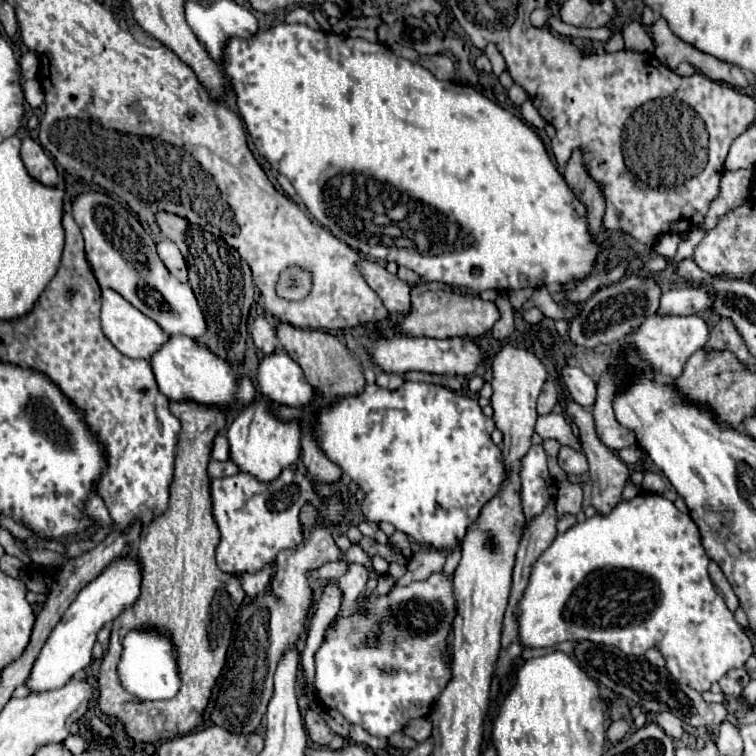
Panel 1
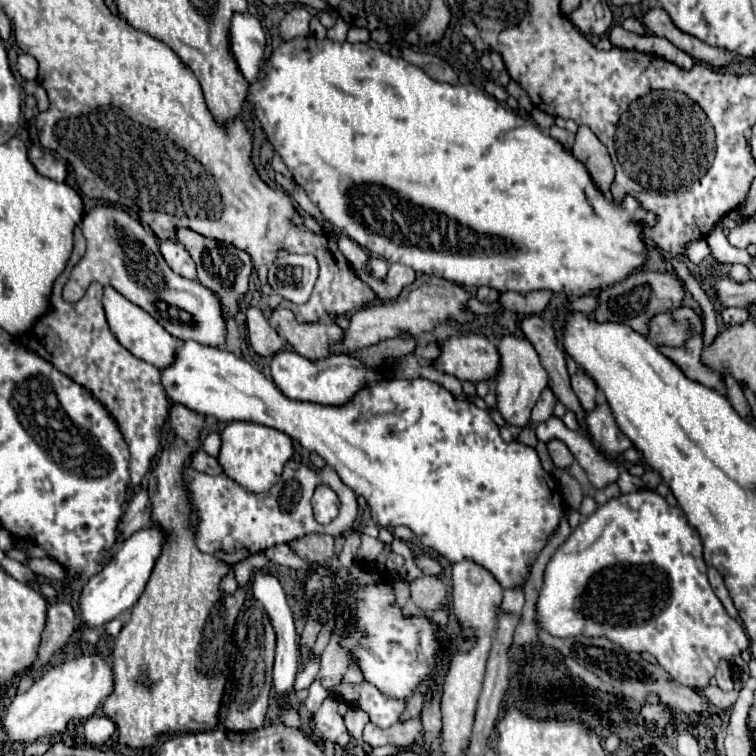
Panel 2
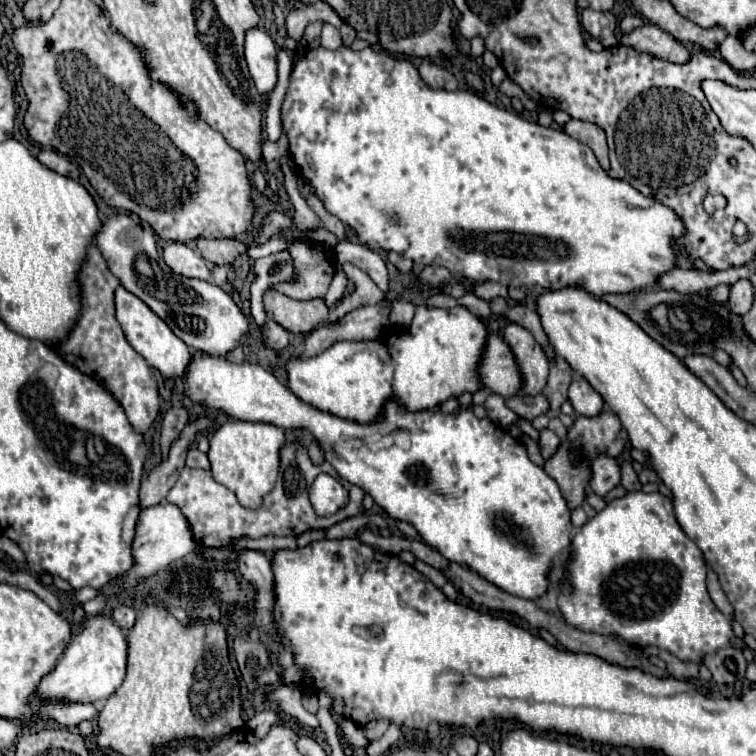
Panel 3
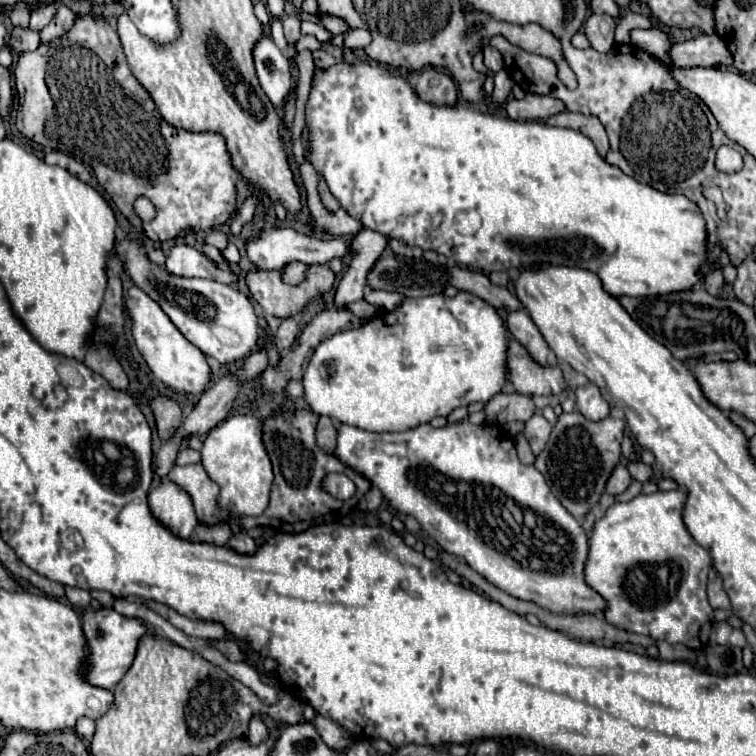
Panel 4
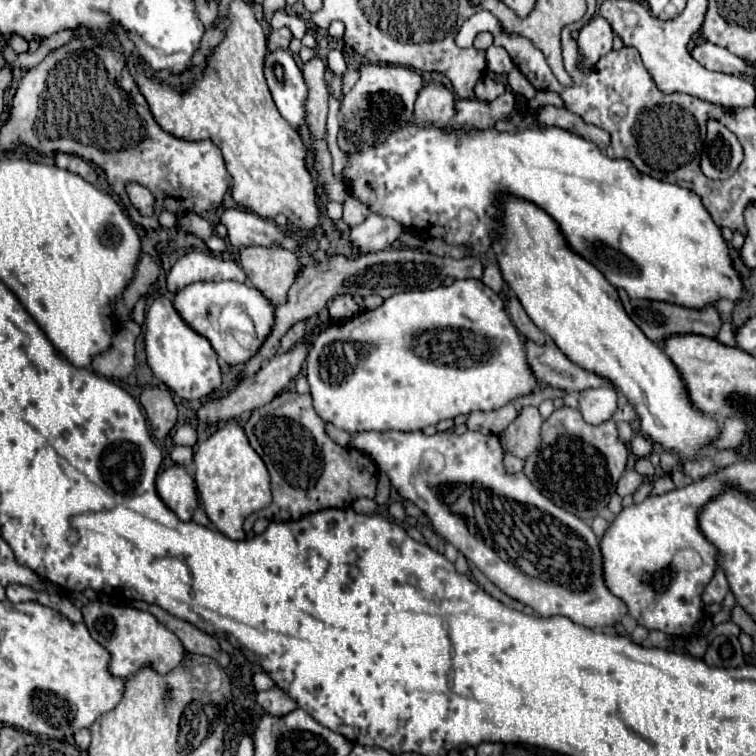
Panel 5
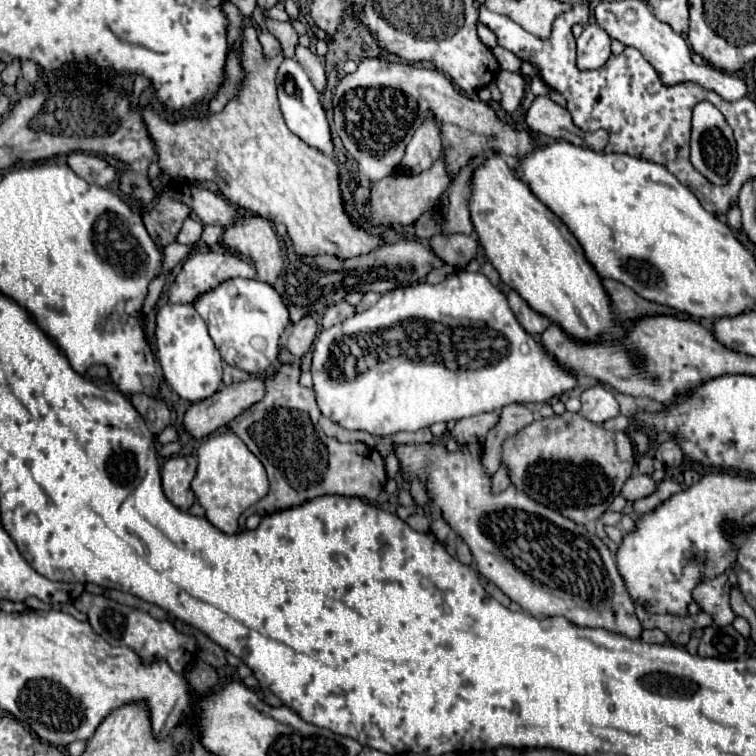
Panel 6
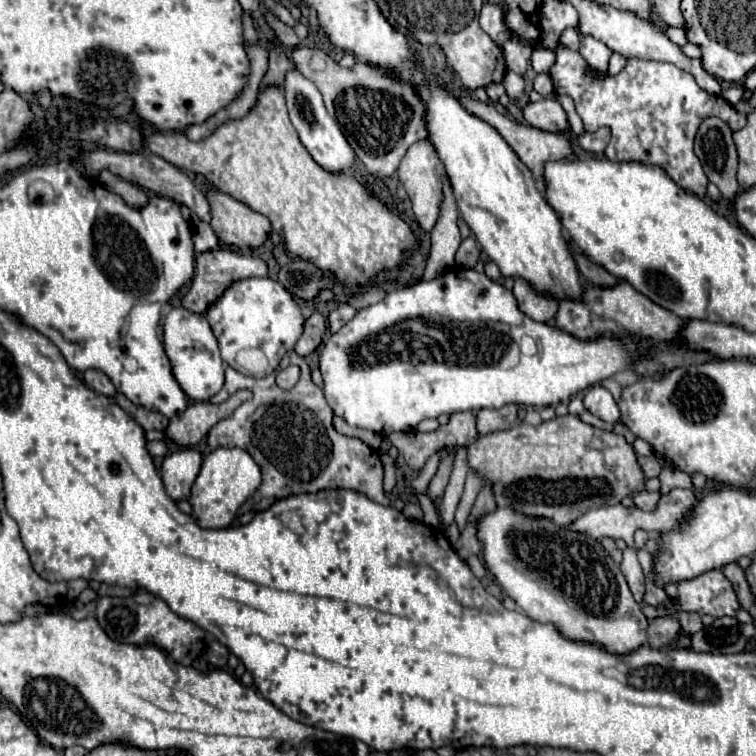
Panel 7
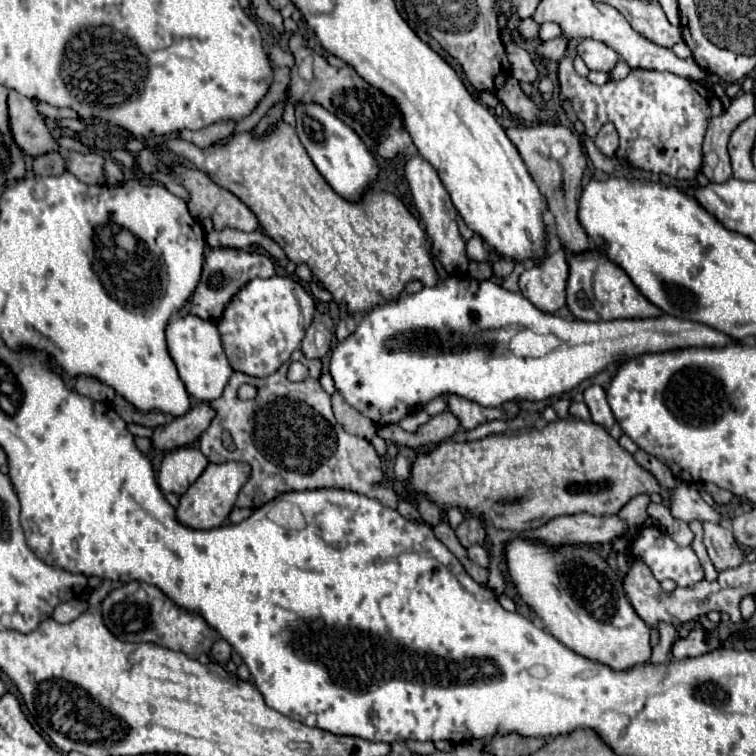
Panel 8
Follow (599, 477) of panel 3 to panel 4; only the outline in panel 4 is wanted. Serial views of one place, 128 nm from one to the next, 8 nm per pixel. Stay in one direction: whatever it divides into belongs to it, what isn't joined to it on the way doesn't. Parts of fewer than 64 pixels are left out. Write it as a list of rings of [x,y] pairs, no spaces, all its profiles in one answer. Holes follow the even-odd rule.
[[[618,464],[618,466],[616,466],[616,472],[612,472],[612,476],[610,476],[610,480],[608,480],[608,488],[606,488],[606,492],[612,494],[612,496],[622,494],[622,492],[628,490],[630,482],[632,482],[630,472],[626,470],[624,464]]]

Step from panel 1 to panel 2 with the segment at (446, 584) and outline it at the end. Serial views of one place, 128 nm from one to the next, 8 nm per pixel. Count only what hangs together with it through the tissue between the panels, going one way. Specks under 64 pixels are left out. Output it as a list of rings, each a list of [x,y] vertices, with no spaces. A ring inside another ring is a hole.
[[[362,682],[356,686],[348,686],[348,684],[340,684],[340,696],[346,702],[356,702],[360,708],[364,708],[370,714],[370,720],[374,724],[378,724],[380,728],[388,728],[392,724],[396,724],[400,712],[404,710],[404,702],[402,700],[392,700],[382,696],[372,684]]]

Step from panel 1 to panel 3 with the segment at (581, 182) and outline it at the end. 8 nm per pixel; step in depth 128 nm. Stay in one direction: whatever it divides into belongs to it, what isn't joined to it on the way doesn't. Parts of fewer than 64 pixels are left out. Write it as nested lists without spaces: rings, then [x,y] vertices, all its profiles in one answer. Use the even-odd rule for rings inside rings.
[[[572,118],[570,122],[562,124],[562,130],[568,132],[568,136],[572,136],[572,138],[584,142],[584,144],[588,144],[594,150],[594,154],[596,154],[596,158],[598,158],[598,162],[600,162],[600,166],[604,170],[610,168],[610,164],[608,164],[606,134],[604,134],[604,130],[600,126],[596,126],[594,122],[584,122],[584,120],[574,120]]]

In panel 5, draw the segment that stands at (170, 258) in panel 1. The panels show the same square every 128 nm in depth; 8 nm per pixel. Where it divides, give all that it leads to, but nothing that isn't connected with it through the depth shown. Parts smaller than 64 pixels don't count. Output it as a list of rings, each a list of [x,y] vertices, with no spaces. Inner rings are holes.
[[[192,250],[172,266],[166,278],[170,294],[176,294],[178,290],[194,282],[212,282],[212,280],[246,282],[246,272],[236,260],[224,260],[214,254]]]

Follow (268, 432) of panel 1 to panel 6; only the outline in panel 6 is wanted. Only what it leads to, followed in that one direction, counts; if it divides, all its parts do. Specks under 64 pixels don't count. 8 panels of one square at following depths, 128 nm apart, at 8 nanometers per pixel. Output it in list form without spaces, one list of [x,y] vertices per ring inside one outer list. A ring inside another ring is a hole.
[[[222,432],[198,448],[198,472],[192,480],[192,492],[206,510],[208,522],[226,534],[234,534],[238,530],[238,516],[266,496],[268,478],[262,462],[246,448],[246,444],[236,434]]]

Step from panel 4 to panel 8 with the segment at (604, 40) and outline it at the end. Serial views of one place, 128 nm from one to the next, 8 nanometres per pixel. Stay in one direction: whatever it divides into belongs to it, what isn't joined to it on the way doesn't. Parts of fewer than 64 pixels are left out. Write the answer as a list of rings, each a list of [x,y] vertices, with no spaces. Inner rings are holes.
[[[592,38],[580,40],[576,46],[576,54],[584,60],[584,64],[590,70],[602,70],[602,72],[610,72],[620,60],[620,54],[616,50]]]

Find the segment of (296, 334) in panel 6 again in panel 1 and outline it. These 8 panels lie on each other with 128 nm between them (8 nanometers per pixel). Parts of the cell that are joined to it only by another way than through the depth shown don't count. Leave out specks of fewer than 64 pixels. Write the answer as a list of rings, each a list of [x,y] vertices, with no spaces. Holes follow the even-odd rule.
[[[256,316],[254,324],[252,324],[252,340],[254,346],[262,352],[262,354],[272,354],[276,350],[278,338],[276,338],[276,330],[268,324],[268,320],[264,316]]]

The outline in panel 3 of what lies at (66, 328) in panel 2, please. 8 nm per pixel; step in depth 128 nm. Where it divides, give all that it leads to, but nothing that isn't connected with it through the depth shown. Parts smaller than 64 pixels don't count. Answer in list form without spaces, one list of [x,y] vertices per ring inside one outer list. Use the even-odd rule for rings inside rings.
[[[90,244],[88,260],[78,278],[82,282],[82,296],[84,296],[80,320],[72,328],[68,340],[62,342],[60,346],[54,346],[54,350],[68,364],[76,366],[80,372],[100,380],[120,400],[132,428],[144,434],[158,416],[158,408],[160,408],[156,376],[154,370],[146,364],[146,360],[130,346],[130,342],[122,332],[122,326],[116,320],[114,292],[120,286],[120,280],[110,272],[96,244]]]

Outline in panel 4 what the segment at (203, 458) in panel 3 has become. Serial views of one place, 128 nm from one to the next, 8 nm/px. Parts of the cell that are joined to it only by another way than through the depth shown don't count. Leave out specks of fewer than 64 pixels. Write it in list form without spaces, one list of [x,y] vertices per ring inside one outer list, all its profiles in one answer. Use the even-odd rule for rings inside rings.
[[[182,448],[176,456],[176,466],[186,466],[186,464],[196,464],[200,462],[200,452],[192,448]]]

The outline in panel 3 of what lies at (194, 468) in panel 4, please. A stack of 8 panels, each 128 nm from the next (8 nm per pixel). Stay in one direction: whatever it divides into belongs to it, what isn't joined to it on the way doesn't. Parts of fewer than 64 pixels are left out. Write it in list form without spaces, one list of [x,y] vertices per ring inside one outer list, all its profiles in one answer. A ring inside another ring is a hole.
[[[284,442],[284,446],[280,448],[280,474],[278,474],[276,486],[272,492],[268,492],[264,496],[264,504],[258,510],[242,508],[238,504],[236,496],[212,478],[210,470],[200,470],[200,468],[194,470],[188,466],[184,466],[180,470],[178,482],[168,492],[166,500],[180,506],[180,510],[188,518],[188,524],[192,528],[192,534],[196,536],[196,542],[202,546],[228,546],[232,540],[240,538],[242,534],[250,536],[250,538],[260,538],[266,534],[300,536],[306,530],[326,530],[332,524],[338,524],[338,522],[342,522],[350,516],[356,516],[364,510],[362,508],[364,490],[356,484],[344,482],[344,488],[350,492],[350,502],[346,504],[346,508],[342,512],[332,514],[332,516],[318,516],[312,508],[310,498],[308,498],[308,488],[314,482],[314,478],[322,472],[338,476],[336,468],[330,462],[322,462],[318,466],[312,464],[312,460],[308,456],[308,448],[304,444]]]

